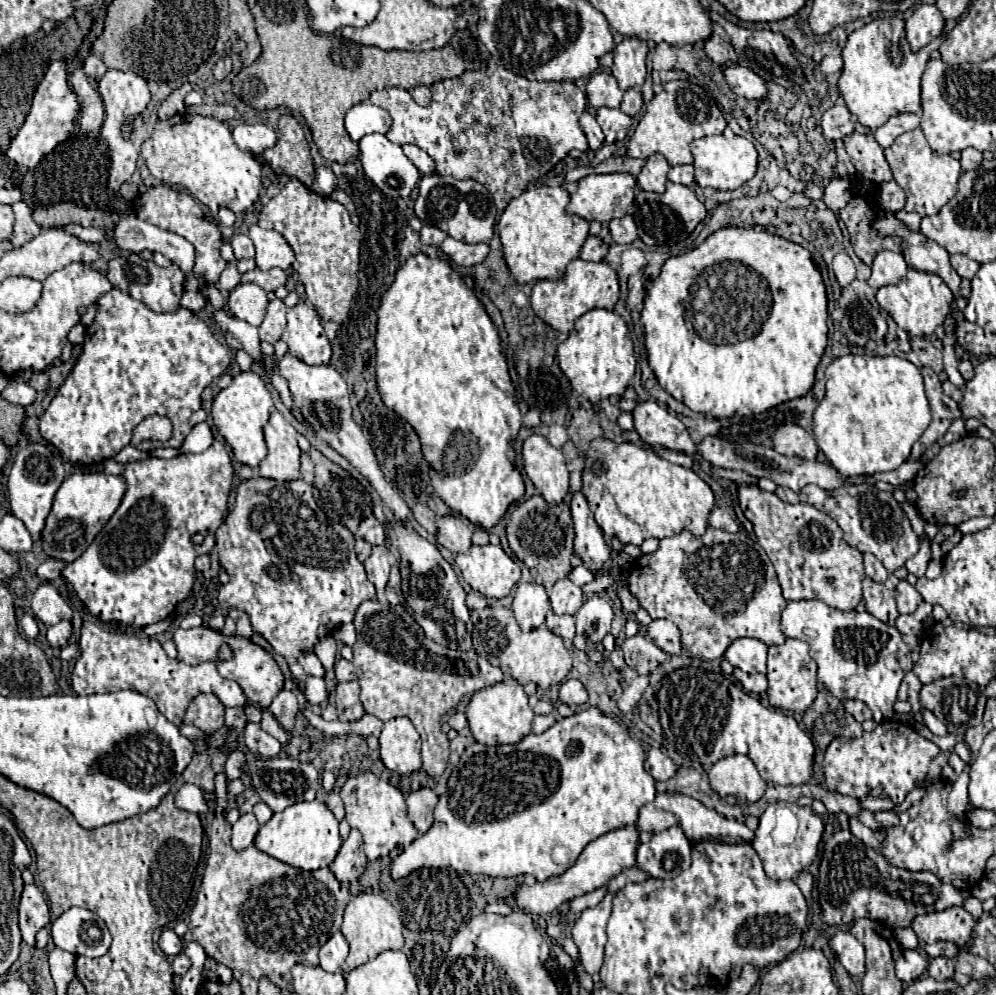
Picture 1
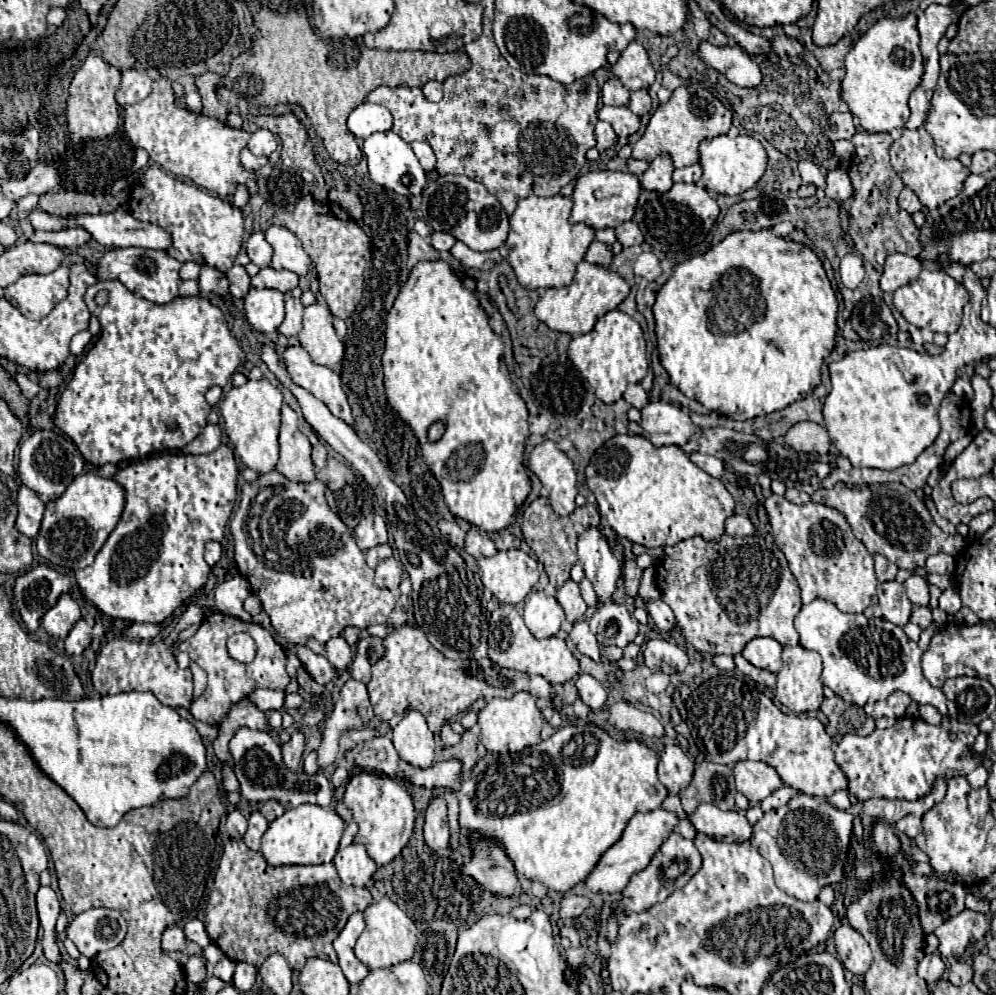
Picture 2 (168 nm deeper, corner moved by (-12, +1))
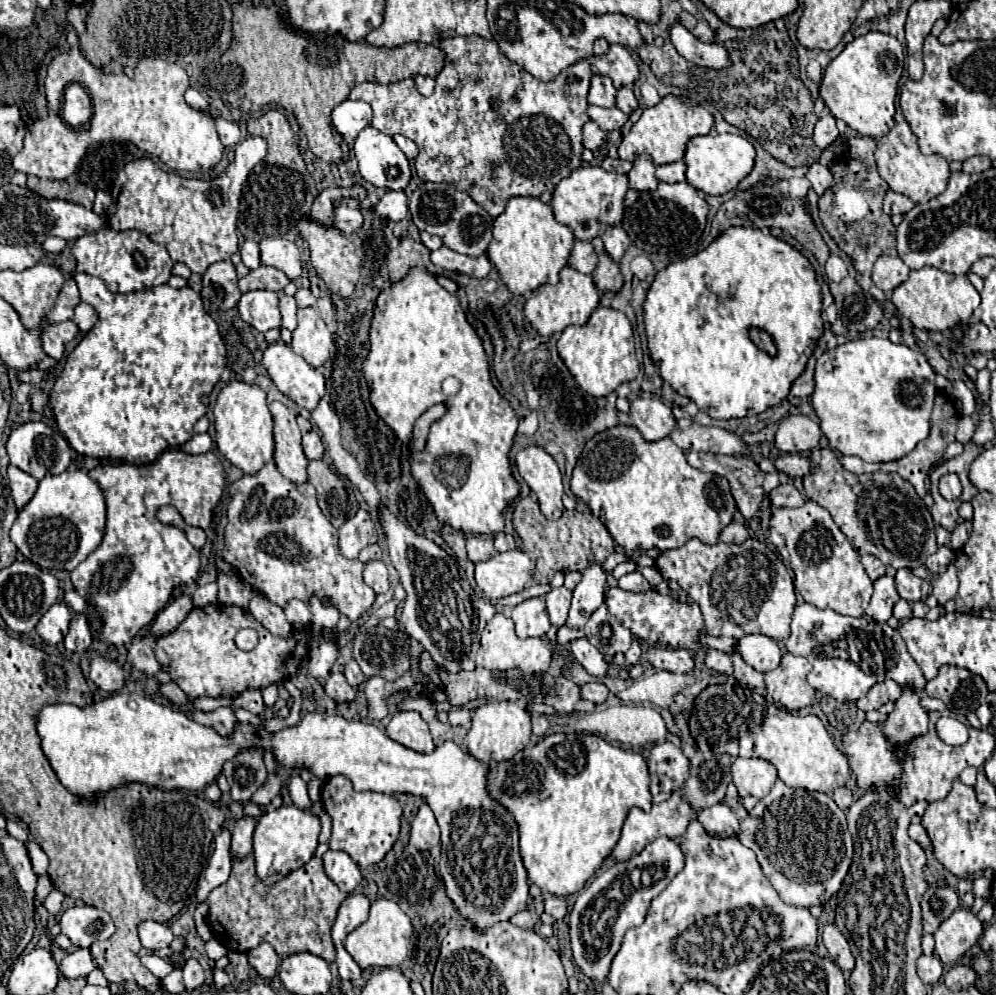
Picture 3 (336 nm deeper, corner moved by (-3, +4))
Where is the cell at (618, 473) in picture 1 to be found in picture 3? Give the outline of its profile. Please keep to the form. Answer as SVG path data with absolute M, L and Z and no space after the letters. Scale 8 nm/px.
M625 425L601 431L585 445L573 469L571 491L575 497L583 499L591 507L593 515L601 519L615 543L621 545L625 551L647 551L653 547L675 549L693 537L707 545L713 545L723 527L731 523L737 509L727 479L693 469L687 463L685 453L669 437L649 443L639 435L635 427Z

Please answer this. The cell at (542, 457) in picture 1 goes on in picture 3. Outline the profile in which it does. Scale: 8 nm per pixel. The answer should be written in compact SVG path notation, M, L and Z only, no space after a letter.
M529 445L517 453L515 465L523 481L537 495L541 511L547 519L559 519L563 513L563 483L555 459L539 445Z

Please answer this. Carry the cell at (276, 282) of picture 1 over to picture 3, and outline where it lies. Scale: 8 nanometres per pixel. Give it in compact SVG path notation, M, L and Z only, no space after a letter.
M261 265L261 267L249 271L245 277L239 279L239 289L241 289L241 293L251 291L251 289L281 291L281 289L285 289L287 283L289 283L289 277L283 271L279 271L275 267Z

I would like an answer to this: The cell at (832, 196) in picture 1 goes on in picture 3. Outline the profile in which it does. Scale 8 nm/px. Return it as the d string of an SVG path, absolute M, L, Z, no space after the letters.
M813 163L813 165L807 169L807 179L811 181L811 185L813 185L813 189L815 189L817 195L823 195L829 187L835 185L831 171L829 171L827 167L823 167L821 163Z

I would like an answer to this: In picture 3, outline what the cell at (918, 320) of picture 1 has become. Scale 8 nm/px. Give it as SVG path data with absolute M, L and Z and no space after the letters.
M923 267L919 271L911 271L909 279L893 289L891 303L895 309L907 317L917 329L927 331L947 331L955 323L971 319L973 311L979 307L979 293L969 283L965 275L949 275L935 267Z

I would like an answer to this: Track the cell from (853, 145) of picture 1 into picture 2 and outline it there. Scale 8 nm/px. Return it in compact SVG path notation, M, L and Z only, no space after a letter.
M858 132L852 138L852 144L856 148L854 158L848 166L848 176L852 180L852 196L842 202L842 208L848 212L850 222L850 236L856 246L856 250L868 260L876 272L882 272L884 260L888 254L902 252L908 256L920 254L920 230L914 226L912 218L900 218L900 208L896 204L900 190L904 188L900 176L890 166L888 148L892 144L890 134L870 134L870 132Z

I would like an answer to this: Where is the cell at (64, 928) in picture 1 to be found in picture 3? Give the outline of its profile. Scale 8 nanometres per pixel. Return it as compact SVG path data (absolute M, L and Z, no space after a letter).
M88 905L67 909L61 915L59 925L61 931L77 947L89 947L95 941L108 939L115 932L115 924L110 915L102 909Z

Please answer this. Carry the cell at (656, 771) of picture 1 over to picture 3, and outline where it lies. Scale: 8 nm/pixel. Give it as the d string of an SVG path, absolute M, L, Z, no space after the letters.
M671 741L655 745L647 763L651 779L650 791L653 796L661 791L671 793L689 779L689 759Z

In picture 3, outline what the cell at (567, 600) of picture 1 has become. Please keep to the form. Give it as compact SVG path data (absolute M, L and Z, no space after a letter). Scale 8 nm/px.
M557 587L551 589L545 595L545 603L547 603L547 613L549 619L555 627L565 625L567 621L567 613L569 613L569 605L571 605L571 591L567 587Z

